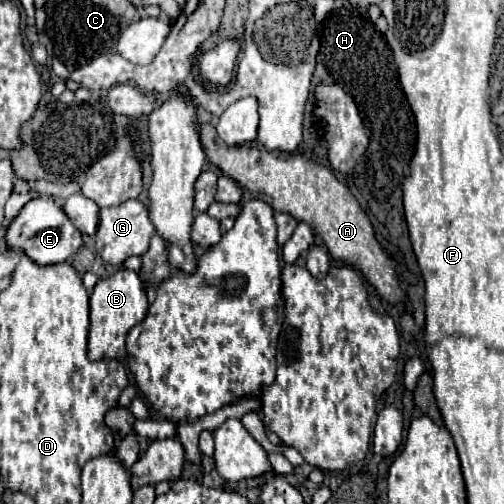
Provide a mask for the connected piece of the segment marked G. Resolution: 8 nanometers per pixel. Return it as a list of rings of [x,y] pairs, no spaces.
[[[129,199],[117,207],[99,211],[99,225],[95,233],[95,247],[105,263],[121,265],[131,255],[143,255],[149,249],[149,239],[155,235],[155,227],[149,221],[149,211],[139,199]]]

